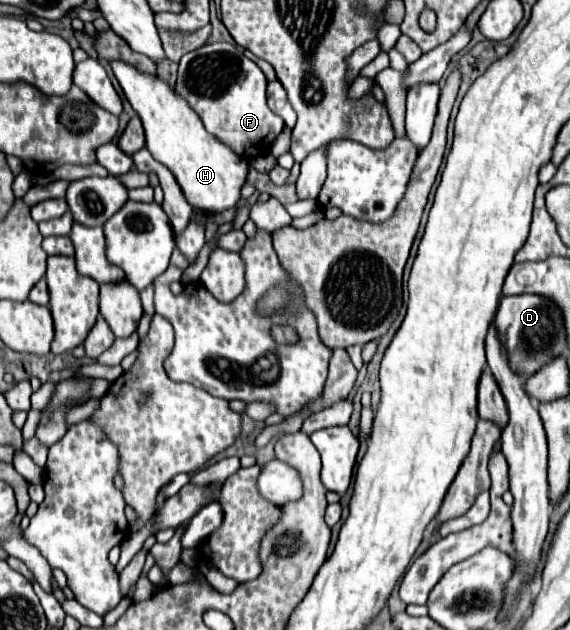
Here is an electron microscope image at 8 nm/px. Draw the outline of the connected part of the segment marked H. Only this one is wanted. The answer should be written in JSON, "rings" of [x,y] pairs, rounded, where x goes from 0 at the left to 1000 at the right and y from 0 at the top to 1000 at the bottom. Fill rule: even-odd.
{"rings":[[[214,94],[193,97],[193,106],[232,173],[249,189],[256,208],[256,237],[270,246],[270,252],[284,256],[305,275],[333,325],[340,332],[361,332],[372,338],[411,329],[421,316],[421,297],[432,287],[435,256],[418,249],[389,224],[382,224],[382,217],[365,211],[347,179],[291,125],[253,116]]]}

